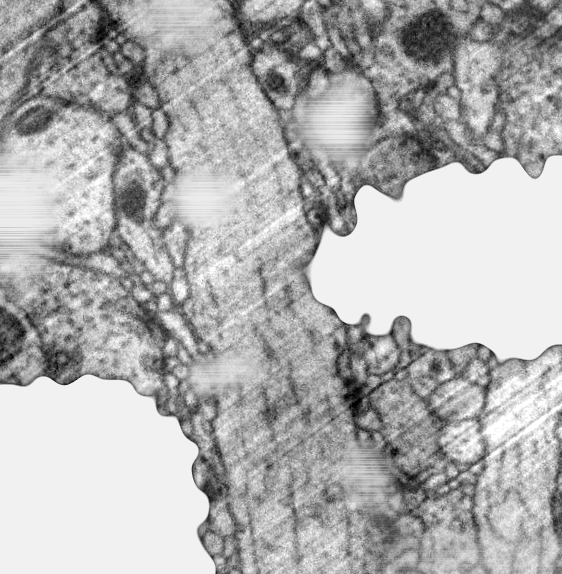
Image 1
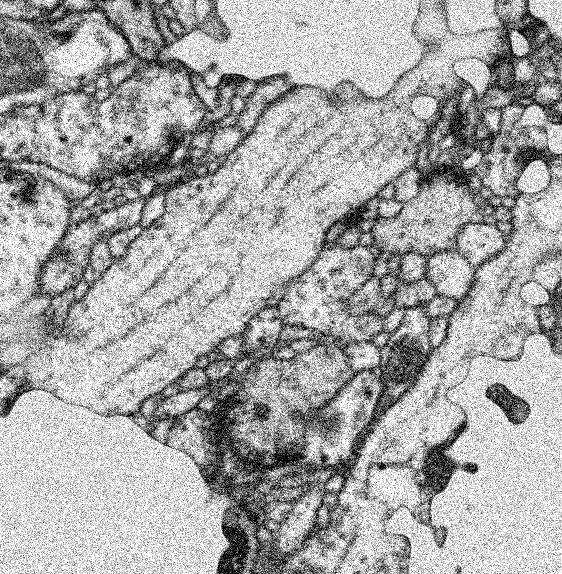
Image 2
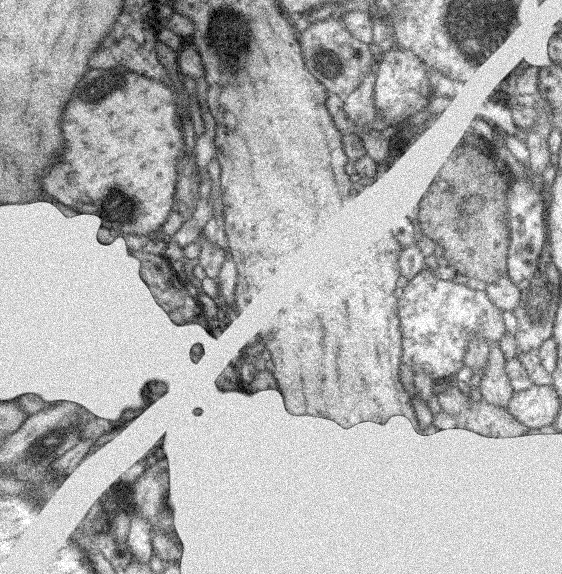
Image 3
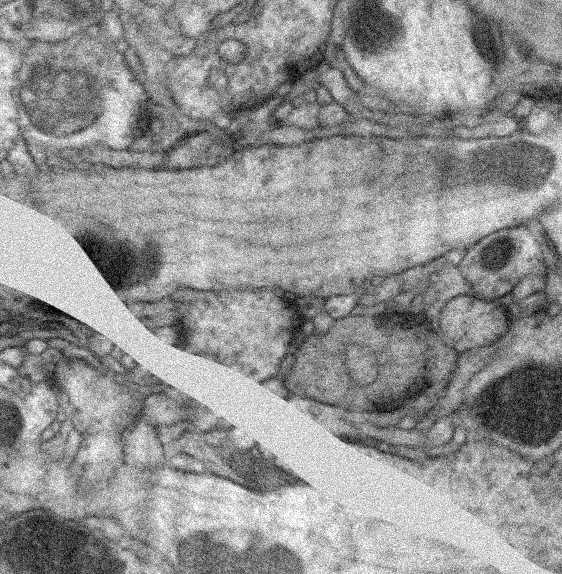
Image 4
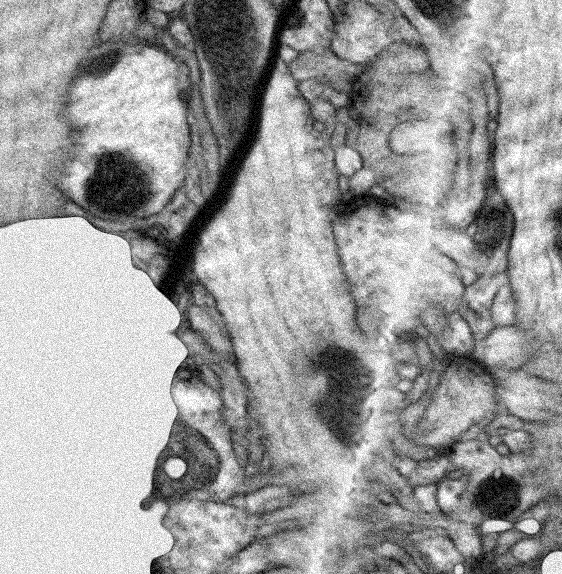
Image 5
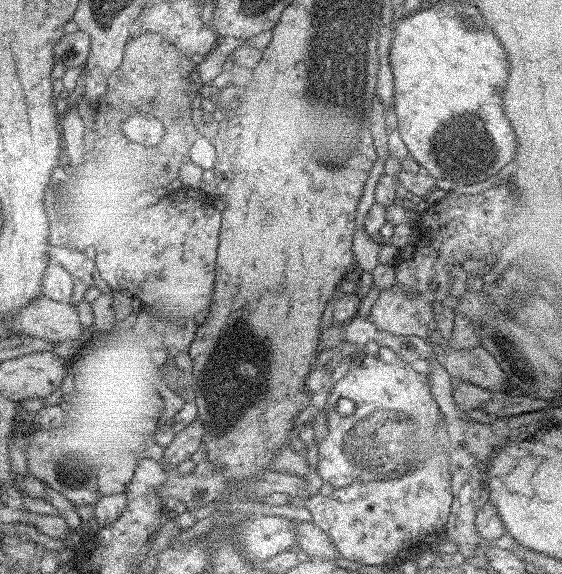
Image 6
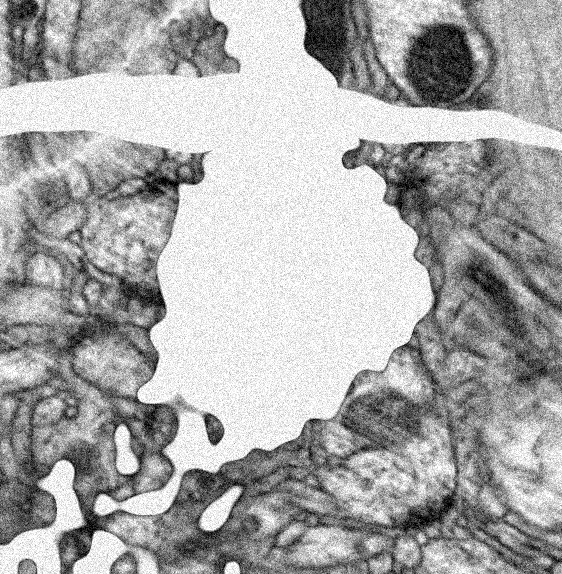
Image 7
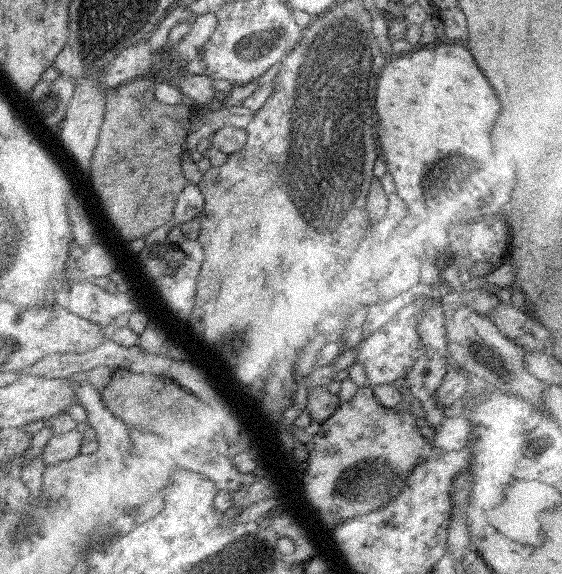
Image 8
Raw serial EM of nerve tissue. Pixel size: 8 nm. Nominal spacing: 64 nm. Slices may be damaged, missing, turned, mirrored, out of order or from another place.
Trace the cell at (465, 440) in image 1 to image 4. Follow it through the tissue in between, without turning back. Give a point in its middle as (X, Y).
(100, 452)

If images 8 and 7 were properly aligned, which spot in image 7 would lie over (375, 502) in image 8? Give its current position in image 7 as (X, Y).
(386, 433)

